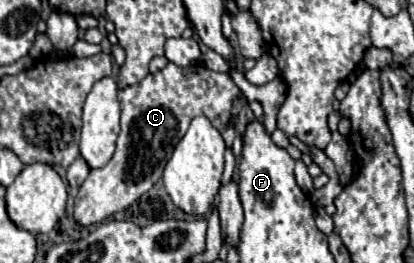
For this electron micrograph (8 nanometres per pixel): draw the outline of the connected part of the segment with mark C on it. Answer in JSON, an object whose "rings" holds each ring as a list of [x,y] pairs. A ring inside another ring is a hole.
{"rings":[[[168,64],[164,70],[148,74],[142,82],[122,88],[118,92],[122,118],[116,152],[104,168],[92,170],[80,186],[74,208],[76,222],[88,226],[126,210],[144,192],[148,192],[158,178],[162,178],[168,156],[186,134],[192,118],[204,114],[212,126],[222,132],[228,124],[232,102],[238,96],[242,96],[242,92],[228,74],[212,72],[204,64],[188,68]]]}

